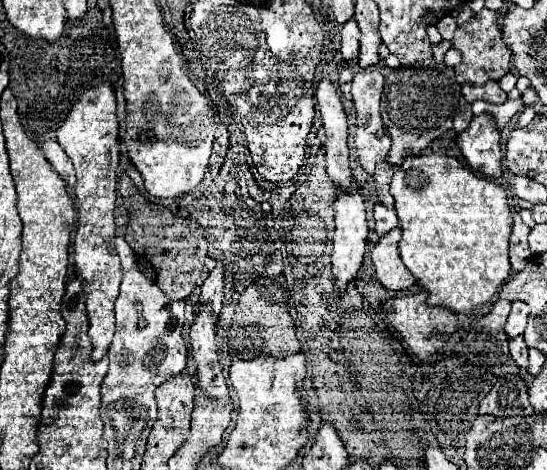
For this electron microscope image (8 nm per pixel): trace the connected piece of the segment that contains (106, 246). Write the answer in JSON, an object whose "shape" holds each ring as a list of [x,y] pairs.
{"shape":[[[109,83],[87,91],[79,97],[77,105],[69,111],[63,127],[57,129],[57,141],[75,165],[75,203],[77,203],[77,231],[75,231],[75,269],[83,281],[85,305],[89,317],[89,337],[93,343],[91,361],[99,361],[113,339],[115,331],[115,299],[119,295],[121,283],[121,263],[115,251],[115,197],[117,197],[117,163],[119,163],[119,119],[115,93]]]}

